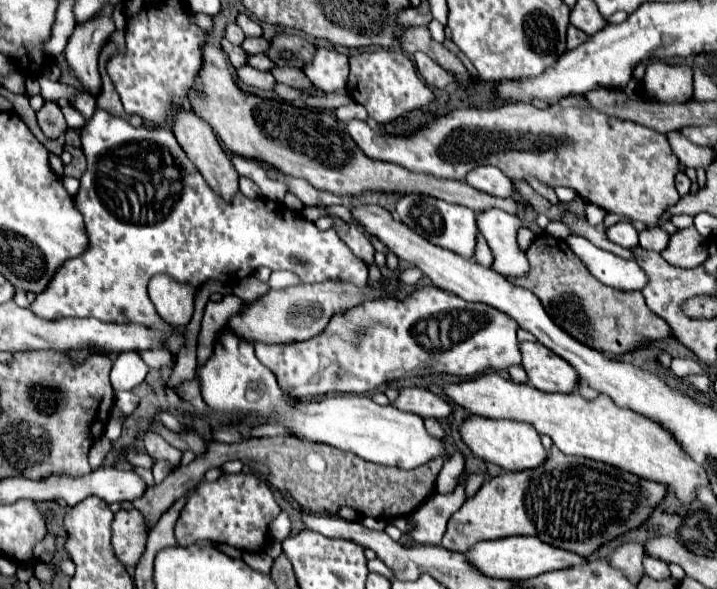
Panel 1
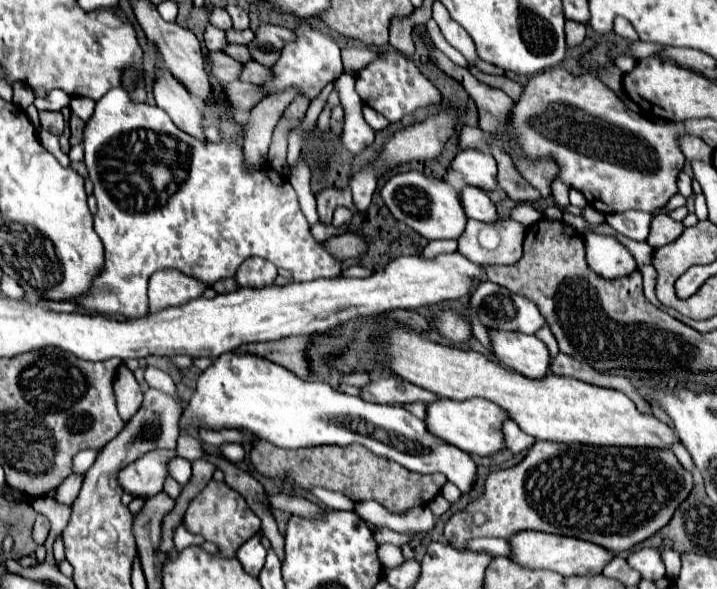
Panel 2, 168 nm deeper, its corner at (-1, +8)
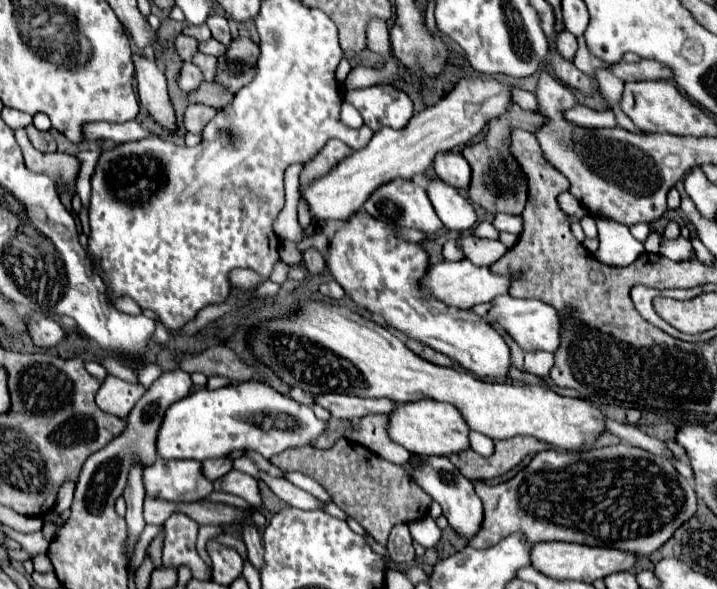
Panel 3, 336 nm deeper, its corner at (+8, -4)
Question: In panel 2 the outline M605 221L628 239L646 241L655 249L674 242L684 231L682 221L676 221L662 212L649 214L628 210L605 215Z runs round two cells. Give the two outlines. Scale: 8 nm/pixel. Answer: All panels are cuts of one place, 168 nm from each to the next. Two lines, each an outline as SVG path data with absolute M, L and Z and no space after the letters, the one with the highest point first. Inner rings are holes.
M628 210L617 214L605 215L605 221L621 235L636 241L647 240L653 214L638 210Z
M655 212L653 213L650 231L645 241L648 242L652 248L656 249L659 246L664 246L677 240L680 234L682 234L682 231L684 231L682 221L676 221L670 218L670 215L662 212Z

